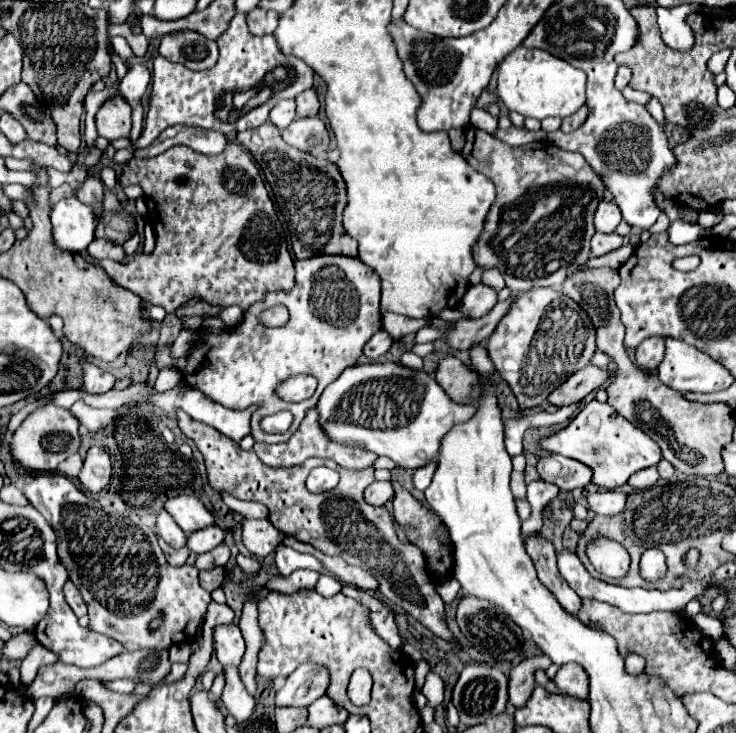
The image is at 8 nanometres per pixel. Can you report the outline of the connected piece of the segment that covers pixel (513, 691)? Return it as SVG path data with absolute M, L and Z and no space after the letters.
M534 656L534 658L526 658L522 660L518 666L514 666L510 670L508 676L508 694L510 694L510 704L514 708L520 708L528 702L532 690L536 688L536 680L534 680L534 672L536 670L546 670L552 662L548 662L548 658L542 656Z

